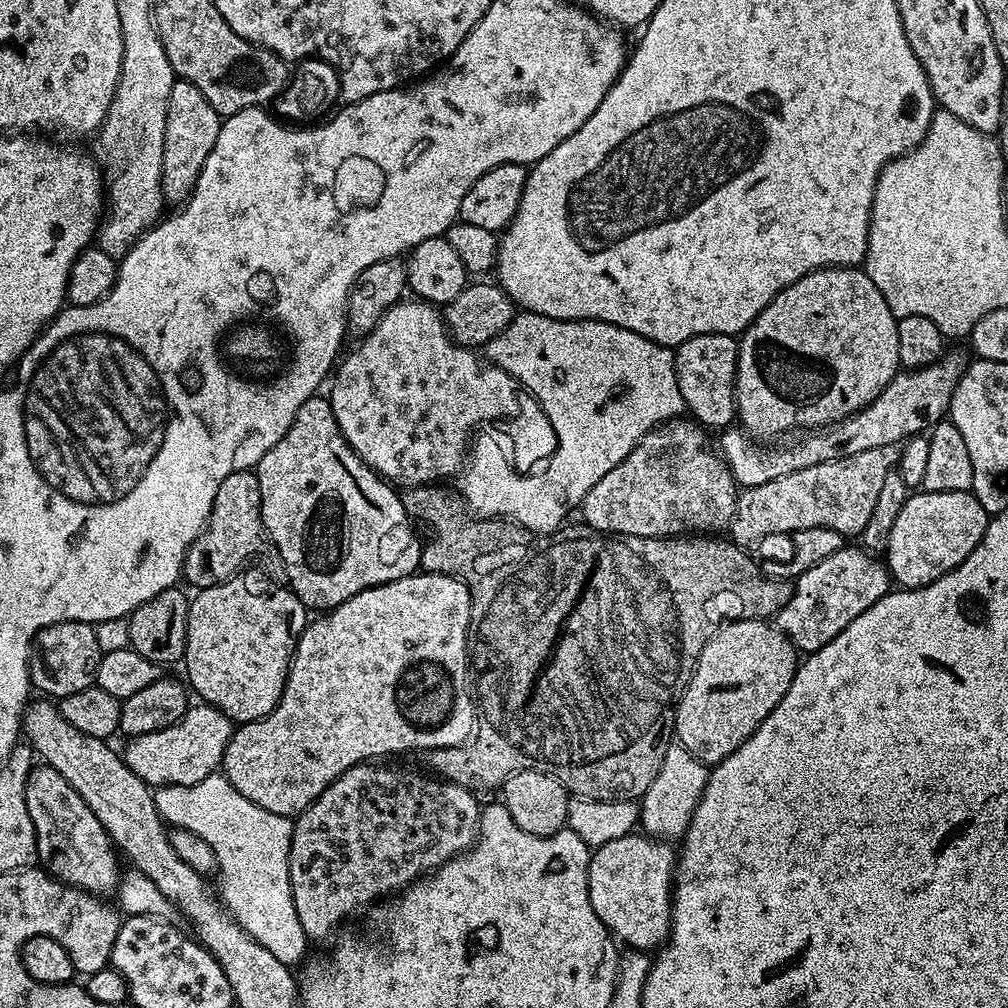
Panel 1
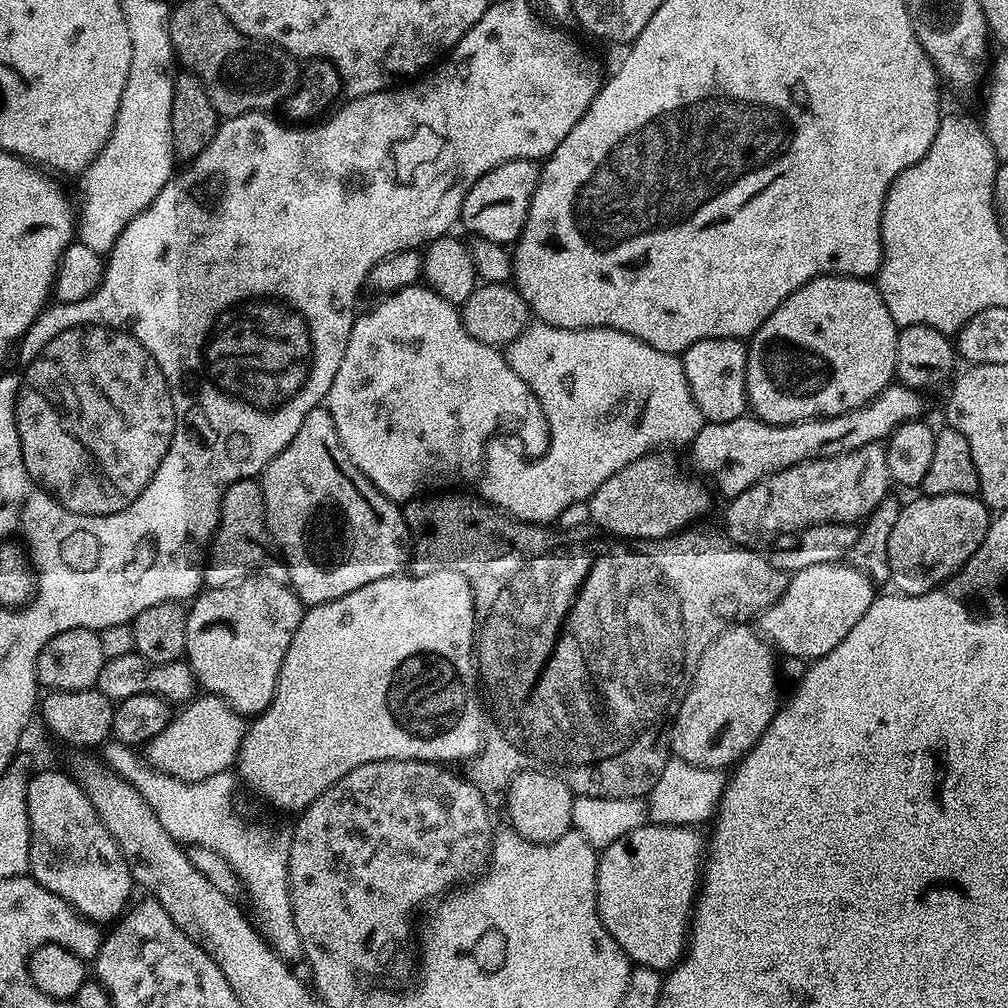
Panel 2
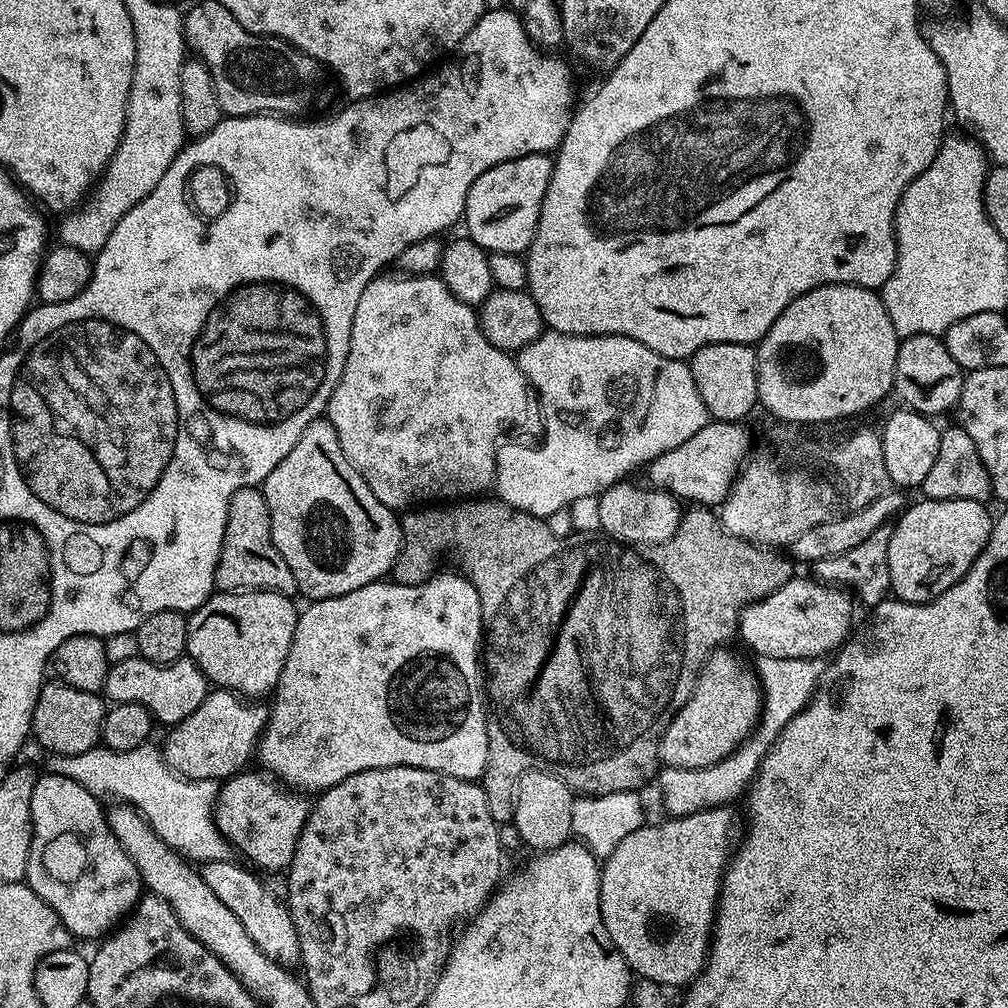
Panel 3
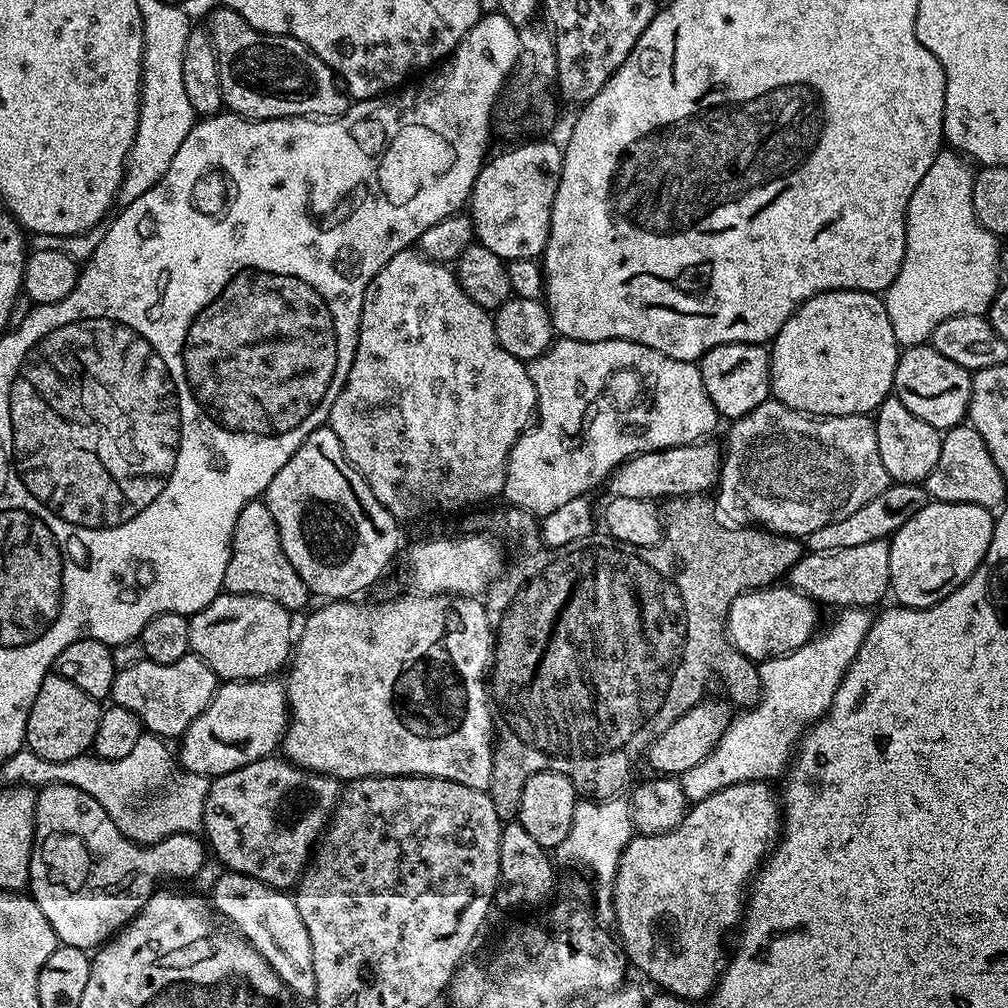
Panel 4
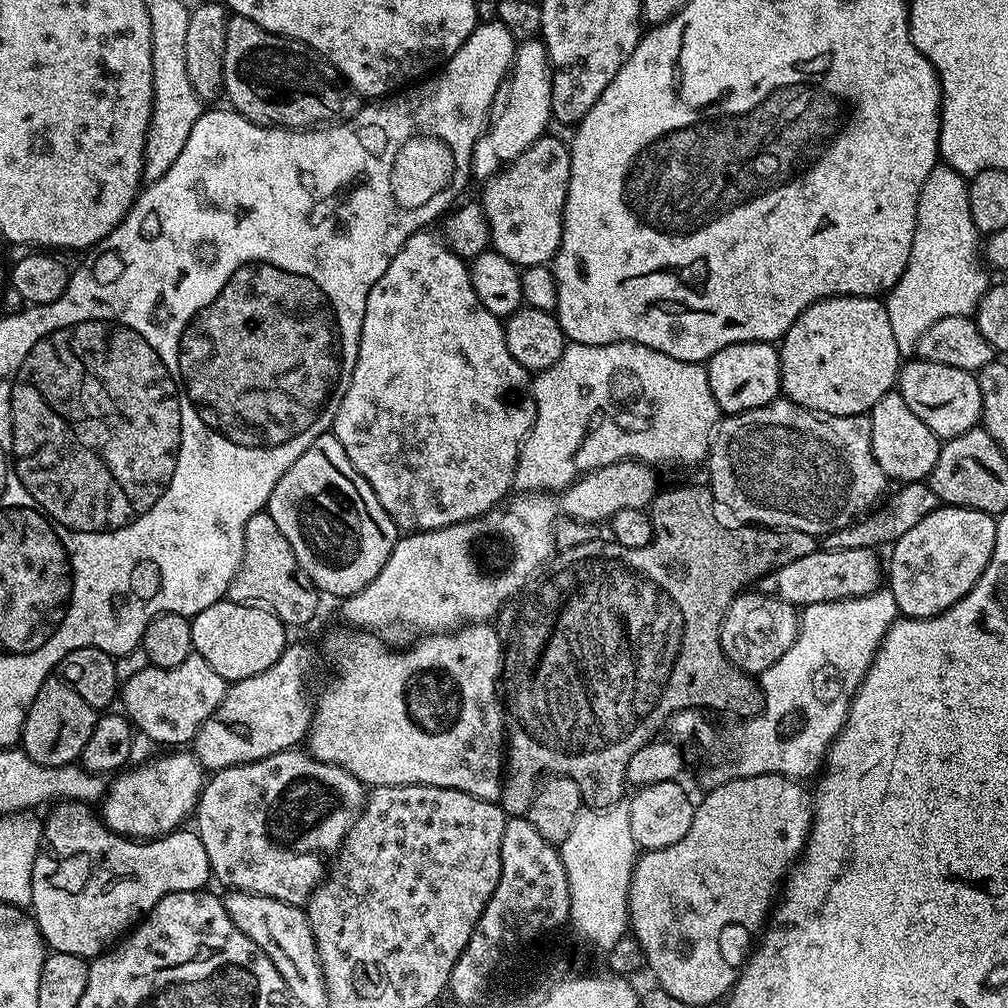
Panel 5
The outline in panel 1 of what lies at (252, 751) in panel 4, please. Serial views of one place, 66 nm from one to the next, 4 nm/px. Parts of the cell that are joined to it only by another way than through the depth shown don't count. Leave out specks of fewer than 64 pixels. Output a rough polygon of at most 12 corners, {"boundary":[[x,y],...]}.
{"boundary":[[196,702],[133,736],[124,764],[150,786],[194,786],[220,768],[234,722]]}

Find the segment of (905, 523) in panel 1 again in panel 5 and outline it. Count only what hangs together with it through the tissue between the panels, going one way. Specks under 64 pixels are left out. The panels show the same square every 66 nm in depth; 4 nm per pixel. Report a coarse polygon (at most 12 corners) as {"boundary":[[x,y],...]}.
{"boundary":[[941,506],[891,545],[897,613],[954,606],[994,554],[997,517]]}

